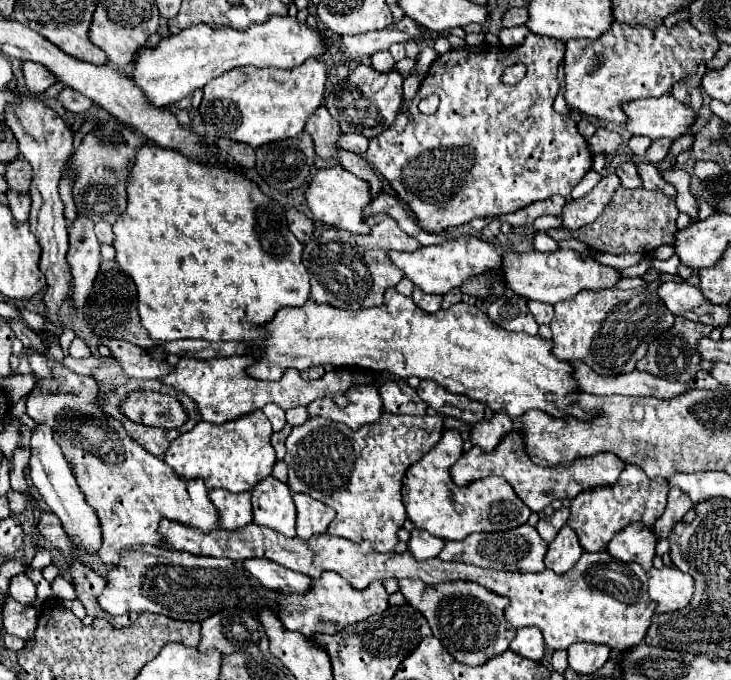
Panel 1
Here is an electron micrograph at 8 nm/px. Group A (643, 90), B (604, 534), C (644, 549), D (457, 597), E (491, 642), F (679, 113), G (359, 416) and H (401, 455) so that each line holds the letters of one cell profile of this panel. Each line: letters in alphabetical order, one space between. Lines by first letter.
A
B
C
D E
F
G
H

